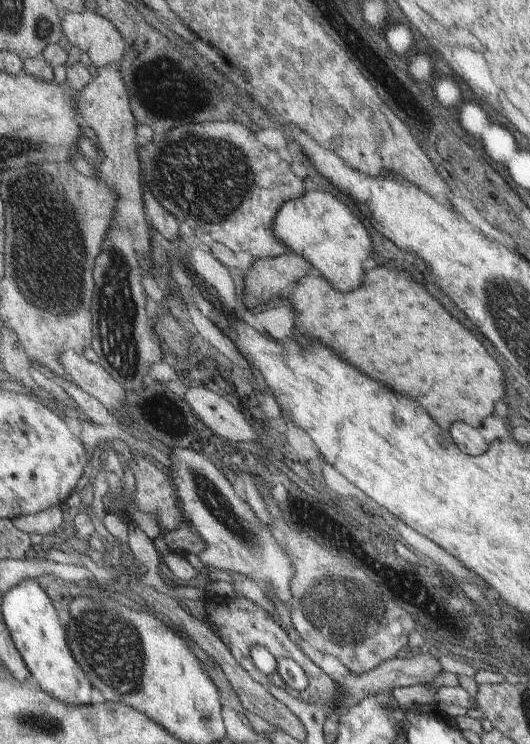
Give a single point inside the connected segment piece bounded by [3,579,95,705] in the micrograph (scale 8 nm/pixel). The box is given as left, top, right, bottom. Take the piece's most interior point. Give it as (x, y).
(39, 631)

